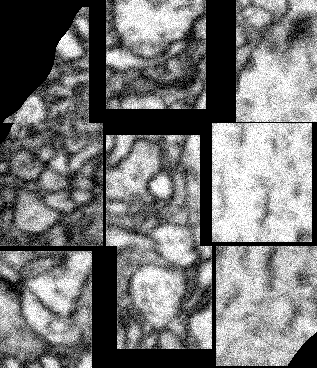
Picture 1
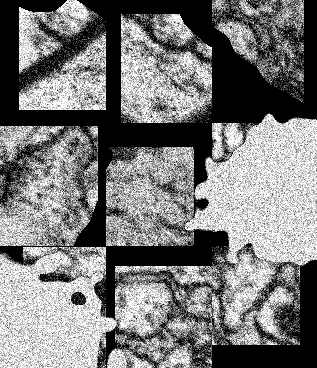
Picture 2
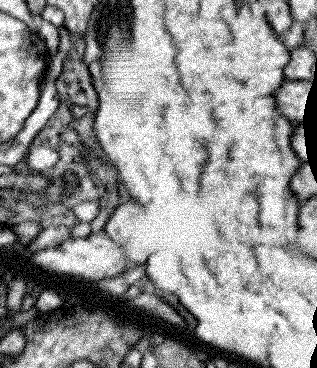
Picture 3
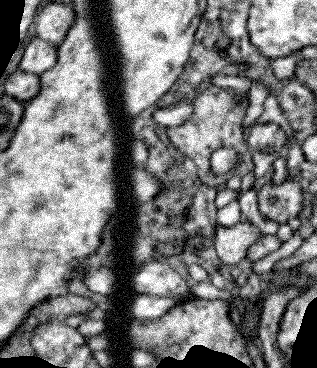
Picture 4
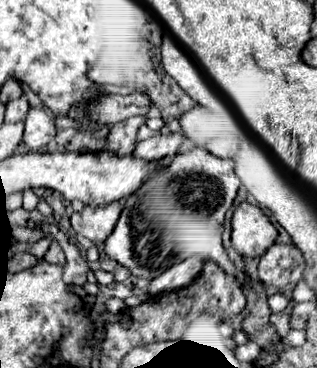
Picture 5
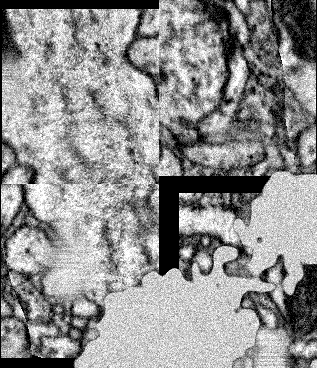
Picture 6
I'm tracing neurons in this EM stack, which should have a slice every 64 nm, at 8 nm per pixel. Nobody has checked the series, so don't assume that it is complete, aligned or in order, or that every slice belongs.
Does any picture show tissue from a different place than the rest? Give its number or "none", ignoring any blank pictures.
none

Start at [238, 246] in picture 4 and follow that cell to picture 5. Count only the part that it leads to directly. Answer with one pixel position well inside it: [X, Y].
[97, 225]

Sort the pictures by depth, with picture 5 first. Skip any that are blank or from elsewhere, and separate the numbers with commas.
5, 6, 3, 2, 1, 4

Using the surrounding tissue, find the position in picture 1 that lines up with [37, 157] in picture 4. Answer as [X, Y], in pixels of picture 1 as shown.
[297, 309]

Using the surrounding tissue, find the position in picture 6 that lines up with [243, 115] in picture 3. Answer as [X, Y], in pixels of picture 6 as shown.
[106, 72]

